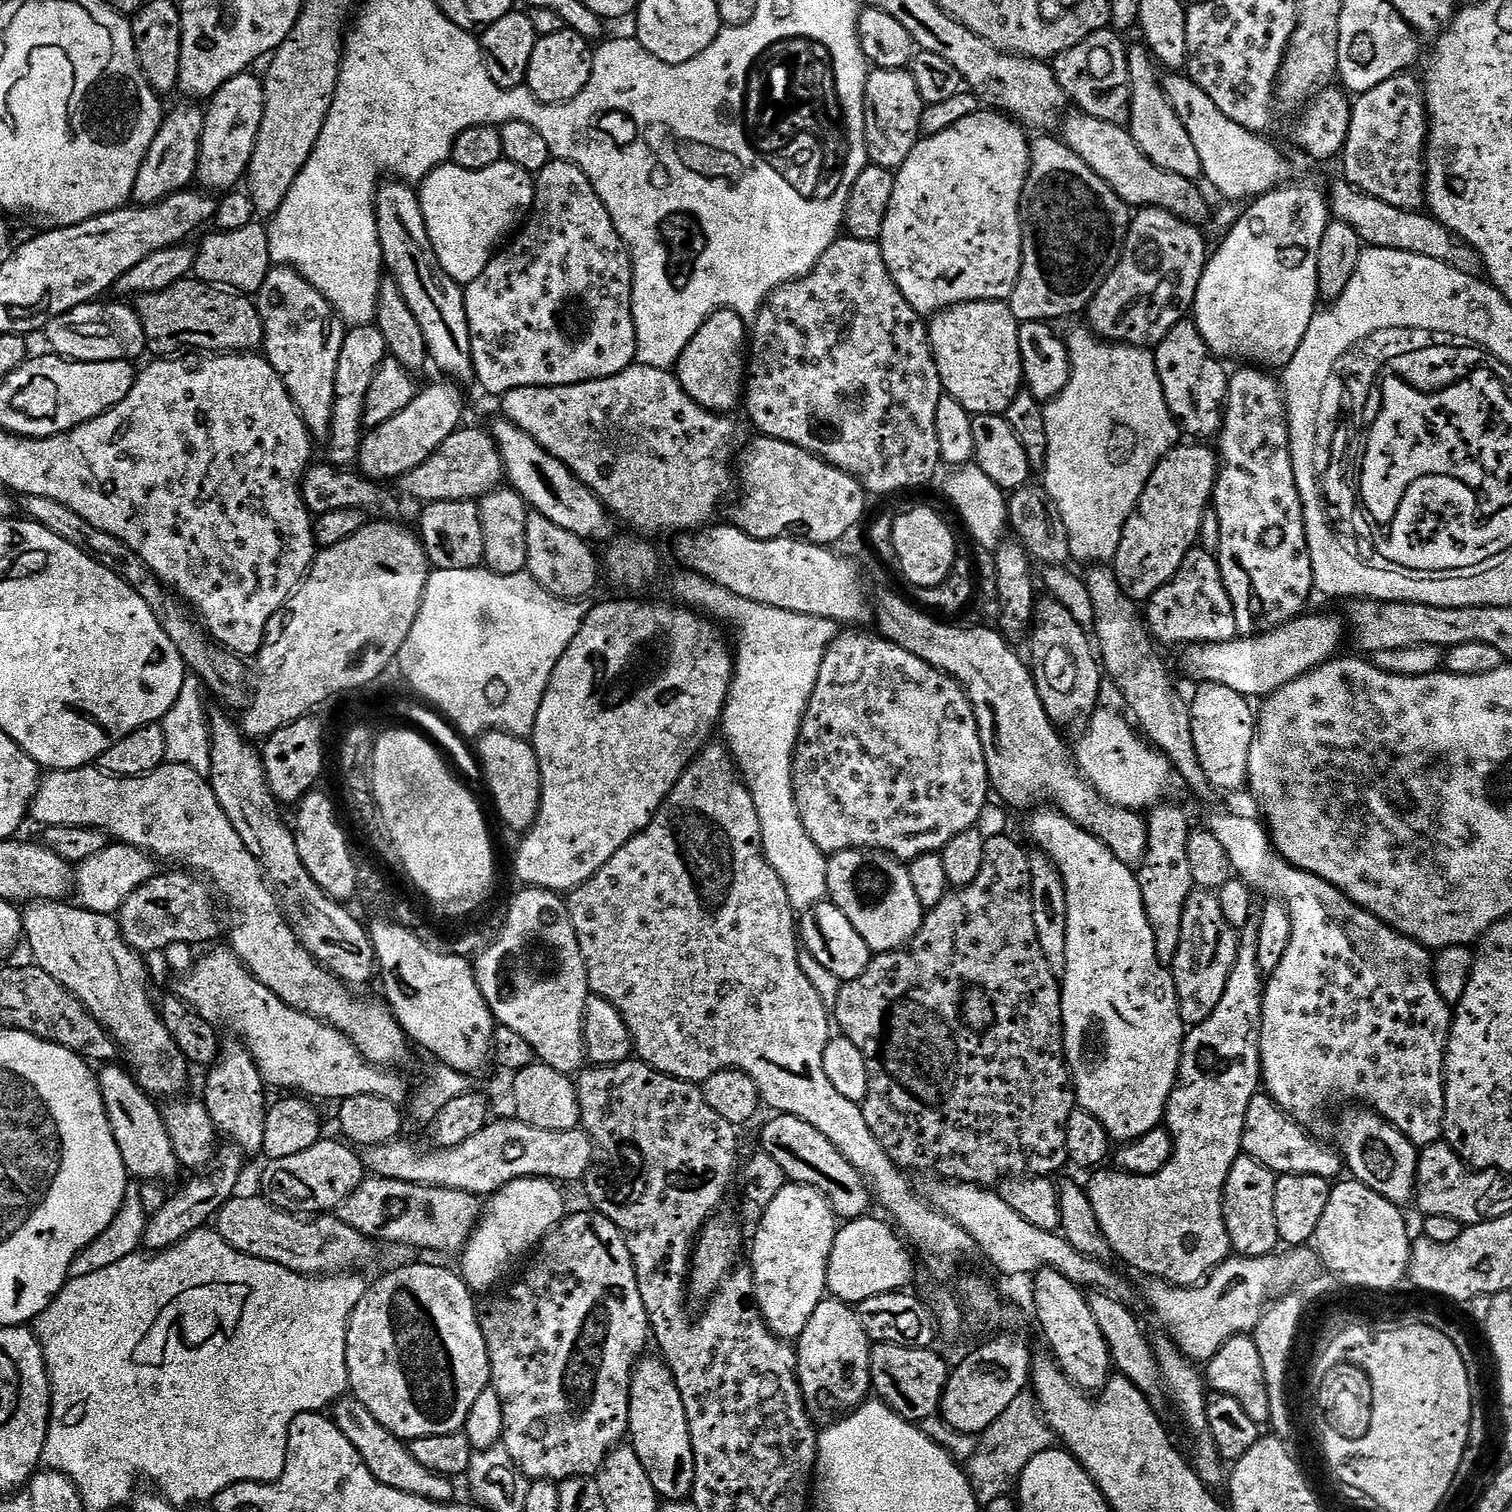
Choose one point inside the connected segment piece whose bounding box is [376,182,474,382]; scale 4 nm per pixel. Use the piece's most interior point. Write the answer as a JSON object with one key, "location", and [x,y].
{"location":[438,303]}

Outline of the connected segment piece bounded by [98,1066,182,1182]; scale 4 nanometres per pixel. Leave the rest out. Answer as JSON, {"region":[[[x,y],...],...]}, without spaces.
{"region":[[[116,1066],[101,1067],[104,1069],[99,1069],[98,1079],[110,1130],[114,1134],[114,1142],[118,1142],[122,1162],[135,1179],[137,1176],[137,1181],[169,1182],[176,1175],[181,1175],[182,1169],[174,1154],[174,1146],[170,1146],[170,1136],[166,1134],[161,1109],[157,1101],[143,1092],[123,1067],[112,1067]]]}

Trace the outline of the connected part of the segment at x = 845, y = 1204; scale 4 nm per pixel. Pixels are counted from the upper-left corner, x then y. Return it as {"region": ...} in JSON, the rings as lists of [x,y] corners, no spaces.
{"region":[[[783,1114],[771,1118],[773,1120],[760,1132],[759,1147],[778,1161],[778,1166],[782,1166],[791,1183],[805,1184],[822,1193],[841,1221],[857,1220],[860,1216],[869,1215],[868,1203],[871,1205],[874,1197],[864,1176],[858,1174],[850,1162],[846,1162],[838,1146],[834,1146],[826,1134],[818,1134],[818,1130],[814,1130],[810,1122],[802,1122],[802,1118]]]}

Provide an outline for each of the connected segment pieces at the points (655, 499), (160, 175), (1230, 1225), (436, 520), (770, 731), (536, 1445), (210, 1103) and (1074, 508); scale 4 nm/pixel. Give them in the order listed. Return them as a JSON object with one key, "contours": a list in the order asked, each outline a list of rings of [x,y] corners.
{"contours":[[[[634,362],[626,370],[601,380],[587,380],[581,384],[558,386],[557,388],[515,388],[503,393],[504,412],[503,419],[509,420],[515,428],[520,428],[538,446],[542,446],[551,456],[558,458],[569,468],[575,476],[589,488],[597,498],[603,502],[604,507],[612,513],[617,521],[625,520],[632,528],[684,528],[680,530],[699,530],[709,523],[708,520],[716,512],[720,499],[734,488],[734,472],[727,468],[728,450],[736,440],[736,424],[724,414],[708,412],[698,402],[694,402],[682,390],[671,371],[654,366],[646,366]]],[[[184,102],[172,112],[172,117],[160,125],[158,134],[138,169],[138,178],[132,187],[131,199],[137,205],[157,204],[175,192],[185,191],[193,183],[196,173],[196,158],[200,152],[200,134],[204,129],[205,109],[195,108],[195,103]]],[[[1243,1154],[1230,1166],[1224,1187],[1224,1221],[1235,1255],[1271,1256],[1281,1247],[1278,1222],[1274,1222],[1276,1177],[1277,1173],[1262,1166],[1262,1162]]],[[[434,500],[423,505],[418,535],[433,569],[470,570],[484,563],[480,505],[476,500]]],[[[680,570],[672,580],[672,588],[684,599],[681,601],[685,605],[709,608],[704,610],[713,617],[727,616],[740,631],[736,644],[734,640],[732,684],[724,702],[723,739],[752,791],[764,857],[774,866],[774,874],[782,878],[790,906],[803,914],[810,906],[821,904],[828,895],[828,856],[814,846],[802,826],[792,790],[792,755],[796,752],[801,718],[822,658],[829,642],[838,634],[838,625],[835,620],[821,616],[794,614],[790,610],[750,602],[750,598],[742,598],[691,570]]],[[[595,1210],[587,1211],[576,1212],[573,1216],[572,1213],[565,1215],[556,1227],[549,1229],[535,1249],[536,1265],[526,1269],[524,1277],[517,1284],[510,1285],[505,1292],[497,1291],[495,1294],[485,1295],[483,1297],[485,1300],[479,1301],[476,1310],[476,1317],[480,1320],[480,1329],[488,1347],[488,1361],[492,1371],[490,1386],[502,1402],[502,1418],[504,1419],[502,1448],[508,1451],[507,1459],[512,1460],[529,1481],[555,1480],[559,1482],[568,1480],[572,1476],[592,1476],[599,1473],[608,1453],[625,1439],[628,1430],[628,1391],[632,1385],[634,1361],[641,1355],[639,1352],[643,1350],[644,1343],[650,1340],[648,1311],[642,1302],[642,1294],[638,1290],[628,1241],[624,1239],[619,1226],[610,1218],[606,1218],[601,1212]]],[[[228,1038],[221,1043],[218,1059],[207,1069],[208,1077],[204,1080],[204,1093],[202,1099],[210,1118],[214,1122],[217,1133],[224,1136],[225,1141],[231,1142],[239,1148],[241,1153],[264,1151],[264,1127],[269,1105],[264,1104],[263,1092],[266,1085],[263,1076],[256,1069],[243,1043],[236,1038]]],[[[1091,331],[1076,332],[1072,337],[1067,337],[1066,345],[1071,360],[1071,372],[1069,374],[1069,384],[1065,386],[1057,397],[1043,405],[1044,421],[1046,422],[1046,438],[1048,439],[1048,459],[1045,460],[1042,469],[1044,475],[1043,491],[1046,493],[1051,505],[1056,509],[1056,514],[1060,521],[1064,523],[1064,529],[1068,532],[1068,541],[1072,551],[1072,560],[1085,560],[1088,566],[1104,566],[1115,561],[1118,542],[1122,538],[1124,523],[1128,521],[1136,506],[1137,499],[1142,494],[1150,474],[1156,468],[1156,463],[1170,451],[1177,447],[1178,429],[1176,421],[1173,420],[1170,410],[1166,406],[1166,398],[1162,394],[1162,384],[1156,373],[1156,357],[1147,347],[1133,346],[1128,342],[1105,342],[1097,338]]]]}

